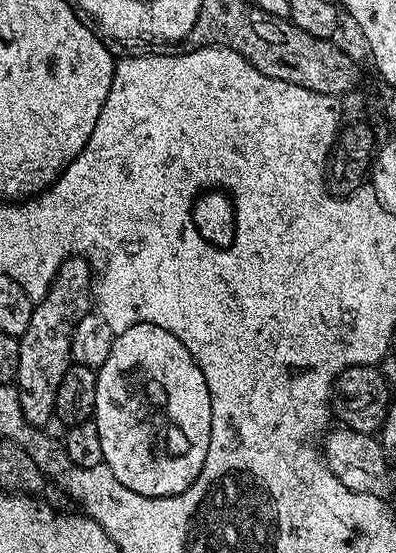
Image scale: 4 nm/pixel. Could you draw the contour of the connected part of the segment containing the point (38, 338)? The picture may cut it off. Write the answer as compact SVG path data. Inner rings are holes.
M71 256L63 259L60 270L54 275L54 281L46 297L34 305L32 322L28 330L19 339L20 366L16 387L20 416L30 426L42 426L54 416L56 390L60 390L60 378L70 369L70 338L76 325L84 319L92 308L92 269L90 261Z

